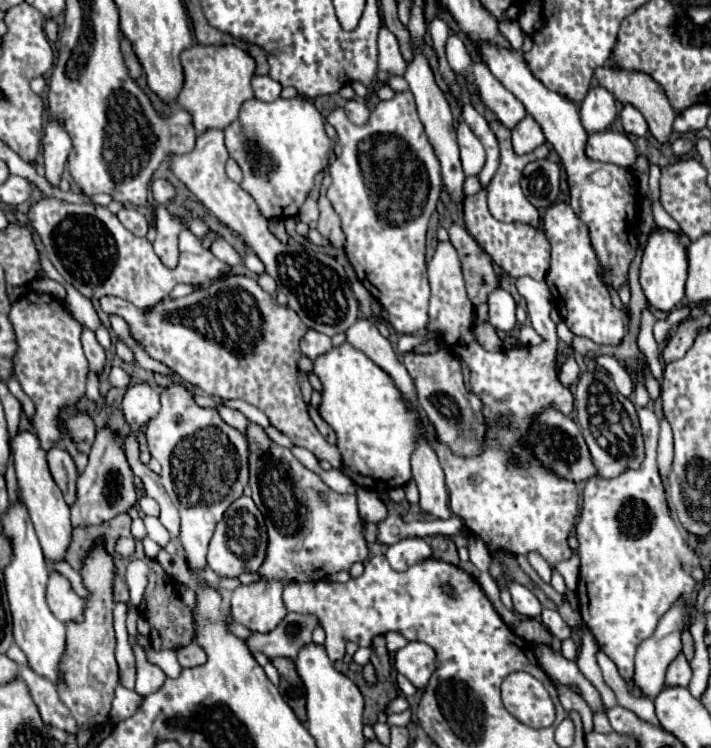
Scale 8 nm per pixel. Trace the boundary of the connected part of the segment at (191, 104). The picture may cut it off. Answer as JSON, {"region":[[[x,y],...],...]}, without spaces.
{"region":[[[194,44],[192,48],[180,54],[184,68],[184,86],[176,96],[176,104],[192,116],[192,124],[196,134],[204,134],[206,130],[226,130],[240,112],[244,100],[250,100],[252,86],[250,80],[254,76],[254,60],[242,52],[238,46],[202,46]]]}

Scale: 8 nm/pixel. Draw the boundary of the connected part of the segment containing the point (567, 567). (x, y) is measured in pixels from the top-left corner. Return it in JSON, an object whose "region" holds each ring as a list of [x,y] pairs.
{"region":[[[570,536],[570,546],[572,546],[573,551],[572,558],[568,562],[557,564],[555,570],[564,576],[568,592],[574,592],[574,590],[577,590],[580,566],[580,556],[578,556],[578,546],[580,544],[578,544],[578,538],[576,536]]]}

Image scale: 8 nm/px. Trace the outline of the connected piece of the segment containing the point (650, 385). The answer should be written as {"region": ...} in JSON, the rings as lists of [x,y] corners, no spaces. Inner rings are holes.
{"region":[[[648,366],[643,368],[644,381],[650,398],[657,400],[660,396],[660,383],[653,377]]]}

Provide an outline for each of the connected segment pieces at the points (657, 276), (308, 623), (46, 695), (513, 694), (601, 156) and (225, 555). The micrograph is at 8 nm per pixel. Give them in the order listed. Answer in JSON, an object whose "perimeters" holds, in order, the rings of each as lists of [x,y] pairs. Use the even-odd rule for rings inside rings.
{"perimeters":[[[[656,230],[650,234],[648,244],[644,248],[642,266],[640,266],[640,286],[648,300],[648,306],[658,312],[670,312],[678,302],[684,300],[684,284],[688,274],[688,260],[686,250],[680,244],[678,236],[670,230]]],[[[290,612],[270,634],[252,634],[244,642],[252,654],[261,652],[269,659],[276,656],[294,658],[296,652],[312,640],[312,630],[318,624],[314,616]]],[[[28,664],[20,666],[20,678],[28,686],[28,692],[46,724],[52,724],[66,732],[72,732],[72,728],[76,728],[76,722],[72,720],[72,716],[68,716],[68,708],[60,704],[56,686],[48,678],[36,674]]],[[[513,672],[502,683],[502,702],[506,710],[530,728],[554,724],[554,704],[542,682],[527,672]]],[[[604,130],[588,136],[586,156],[596,162],[610,162],[616,166],[630,168],[636,162],[638,154],[626,134],[620,134],[616,130]]],[[[242,496],[224,512],[222,522],[216,526],[216,532],[208,546],[206,562],[218,576],[238,578],[242,572],[258,572],[258,568],[266,560],[266,548],[268,548],[268,534],[264,526],[264,516],[250,496]]]]}

